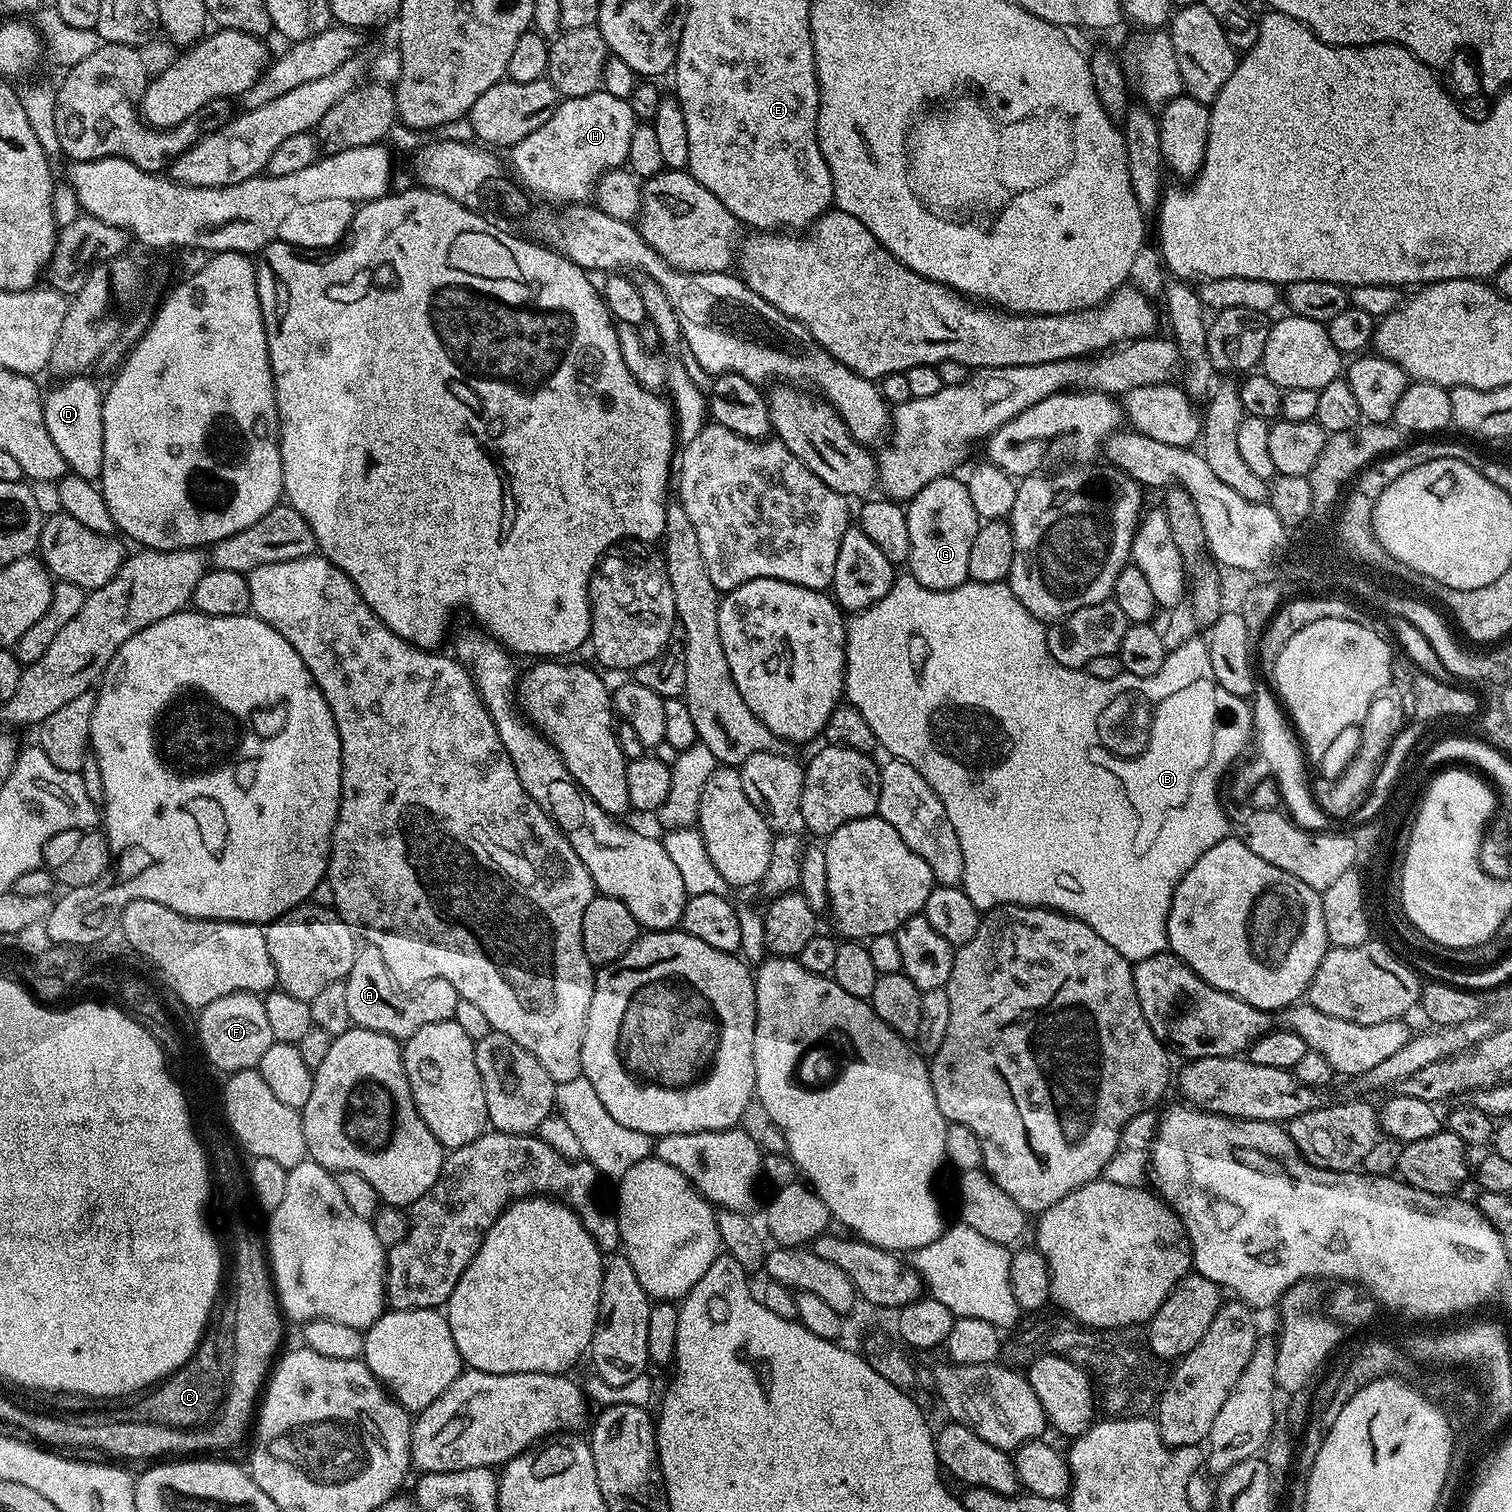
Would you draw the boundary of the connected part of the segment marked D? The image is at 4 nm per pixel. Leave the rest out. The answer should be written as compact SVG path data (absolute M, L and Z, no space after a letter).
M81 374L78 376L67 377L57 388L47 389L46 395L43 397L44 401L44 421L46 422L46 430L50 430L50 438L54 441L54 446L58 446L58 450L62 450L62 458L68 463L68 472L80 476L82 479L91 480L93 482L99 481L100 471L102 470L102 406L104 405L104 398L102 395L102 388L99 388L94 381L91 380L91 375Z

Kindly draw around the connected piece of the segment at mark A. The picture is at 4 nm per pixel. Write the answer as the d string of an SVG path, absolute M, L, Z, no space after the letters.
M370 943L357 947L354 966L350 966L350 974L344 977L343 982L353 1025L393 1036L401 1042L418 1034L422 1026L456 1019L458 1002L461 1000L458 990L454 990L454 986L450 986L446 978L434 978L419 990L397 988L391 974L386 970L382 950Z

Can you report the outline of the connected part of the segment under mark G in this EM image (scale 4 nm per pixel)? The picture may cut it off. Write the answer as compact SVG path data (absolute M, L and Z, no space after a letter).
M952 474L934 478L906 504L910 530L910 554L906 568L919 584L930 590L954 590L969 583L970 546L982 521L970 502L967 483L956 478Z

